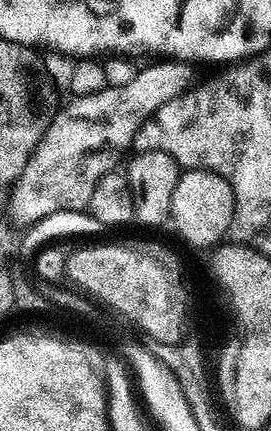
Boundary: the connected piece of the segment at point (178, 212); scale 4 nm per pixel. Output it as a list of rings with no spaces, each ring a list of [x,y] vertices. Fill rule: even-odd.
[[[188,167],[181,172],[178,185],[174,187],[171,224],[176,224],[180,237],[192,245],[204,249],[207,245],[216,247],[229,236],[234,215],[234,195],[230,183],[209,169]]]

